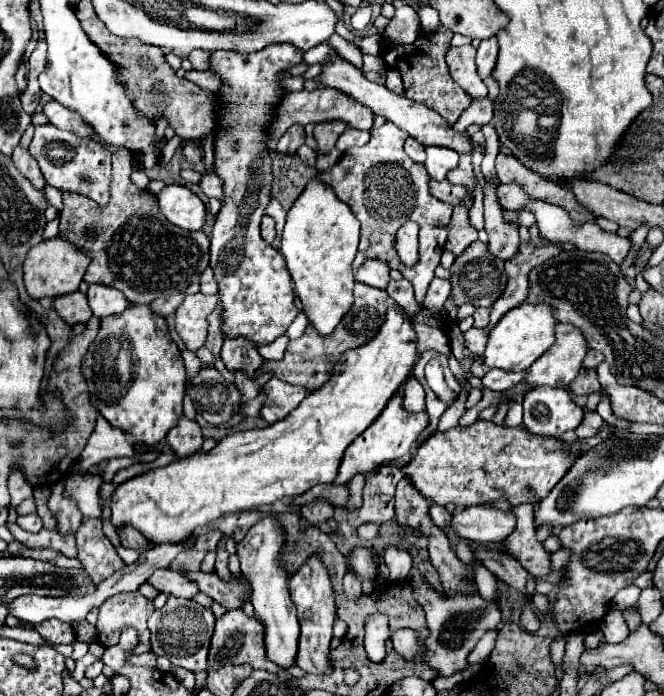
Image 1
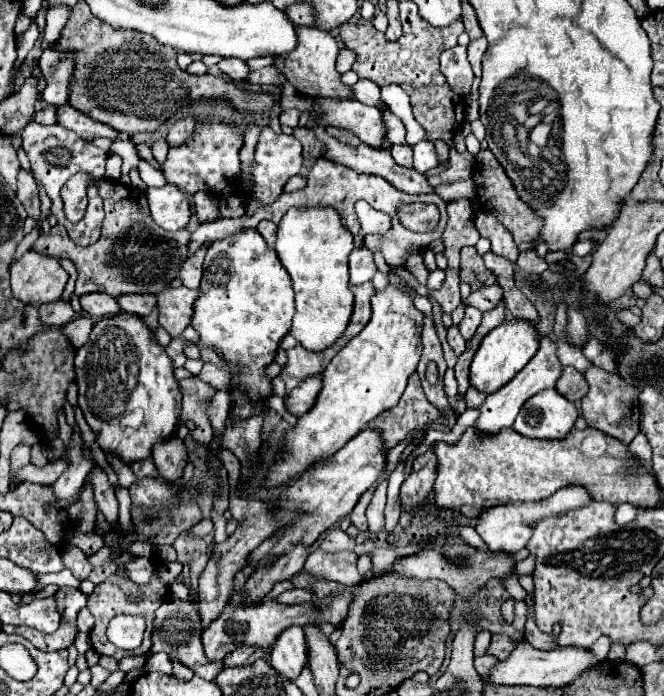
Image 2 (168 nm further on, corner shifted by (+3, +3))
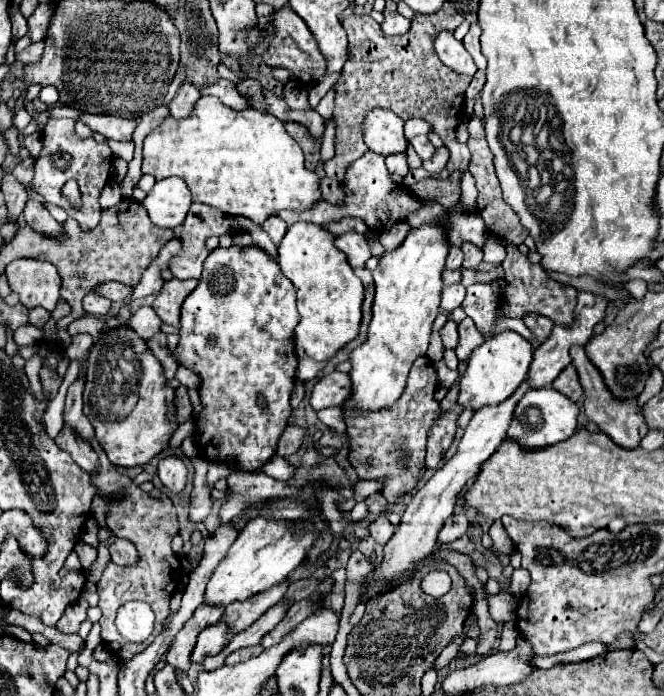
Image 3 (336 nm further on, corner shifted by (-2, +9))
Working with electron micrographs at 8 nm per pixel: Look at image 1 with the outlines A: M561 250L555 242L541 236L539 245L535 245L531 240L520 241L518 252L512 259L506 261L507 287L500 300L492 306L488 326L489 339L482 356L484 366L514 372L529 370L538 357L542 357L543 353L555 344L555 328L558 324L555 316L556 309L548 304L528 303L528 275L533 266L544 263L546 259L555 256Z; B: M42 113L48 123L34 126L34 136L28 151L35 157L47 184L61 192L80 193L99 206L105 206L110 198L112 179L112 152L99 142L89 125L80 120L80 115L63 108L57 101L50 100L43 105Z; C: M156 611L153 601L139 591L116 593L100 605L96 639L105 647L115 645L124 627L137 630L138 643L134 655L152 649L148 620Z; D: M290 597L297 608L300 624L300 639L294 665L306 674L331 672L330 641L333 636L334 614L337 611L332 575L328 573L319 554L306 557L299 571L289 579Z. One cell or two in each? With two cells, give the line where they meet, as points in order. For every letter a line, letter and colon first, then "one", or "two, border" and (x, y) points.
A: two, border (526, 301), (524, 300), (508, 310), (490, 330)
B: two, border (48, 122), (57, 128), (68, 130), (79, 136), (93, 136)
C: one
D: one

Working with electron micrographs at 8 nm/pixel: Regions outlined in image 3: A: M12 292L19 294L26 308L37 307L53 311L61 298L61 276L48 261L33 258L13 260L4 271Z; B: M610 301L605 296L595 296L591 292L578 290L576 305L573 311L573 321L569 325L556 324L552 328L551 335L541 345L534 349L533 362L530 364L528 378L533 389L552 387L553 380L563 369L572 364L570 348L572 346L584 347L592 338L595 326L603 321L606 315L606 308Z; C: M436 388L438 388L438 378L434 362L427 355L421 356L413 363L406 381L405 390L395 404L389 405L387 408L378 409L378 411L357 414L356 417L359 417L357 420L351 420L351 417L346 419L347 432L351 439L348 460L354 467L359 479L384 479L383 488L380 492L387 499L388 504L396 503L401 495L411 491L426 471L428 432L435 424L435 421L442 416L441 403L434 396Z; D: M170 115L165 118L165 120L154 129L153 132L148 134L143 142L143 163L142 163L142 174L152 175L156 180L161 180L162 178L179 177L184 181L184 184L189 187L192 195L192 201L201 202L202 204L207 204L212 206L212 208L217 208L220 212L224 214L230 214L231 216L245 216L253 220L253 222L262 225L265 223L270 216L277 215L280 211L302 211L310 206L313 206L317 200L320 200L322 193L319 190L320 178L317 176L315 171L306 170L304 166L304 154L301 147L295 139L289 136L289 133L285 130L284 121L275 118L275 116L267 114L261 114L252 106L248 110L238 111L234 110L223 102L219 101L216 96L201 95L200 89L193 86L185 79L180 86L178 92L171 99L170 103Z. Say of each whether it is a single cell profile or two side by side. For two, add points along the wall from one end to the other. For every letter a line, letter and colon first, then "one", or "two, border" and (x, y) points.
A: one
B: one
C: one
D: two, border (202, 95), (193, 104), (193, 109), (188, 116), (175, 119), (170, 114)

